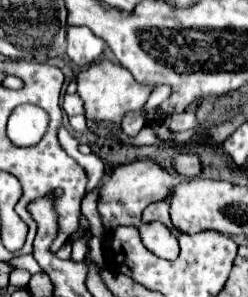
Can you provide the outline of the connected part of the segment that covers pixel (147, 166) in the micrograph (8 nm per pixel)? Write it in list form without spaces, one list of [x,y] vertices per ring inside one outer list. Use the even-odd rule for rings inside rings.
[[[136,160],[130,164],[114,166],[108,182],[104,182],[98,190],[98,214],[102,218],[102,226],[106,234],[118,226],[142,224],[140,216],[144,208],[156,200],[164,200],[166,196],[170,196],[172,184],[174,184],[174,174],[160,168],[152,160]]]

